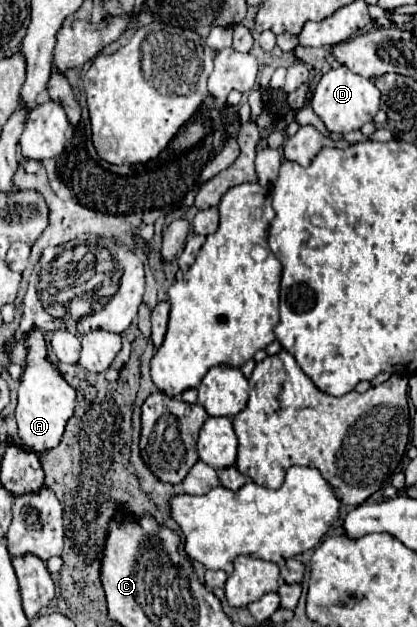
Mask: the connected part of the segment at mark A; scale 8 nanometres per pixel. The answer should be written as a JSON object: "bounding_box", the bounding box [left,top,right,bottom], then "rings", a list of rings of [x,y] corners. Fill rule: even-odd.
{"bounding_box":[16,329,76,455],"rings":[[[34,329],[28,335],[26,347],[28,347],[26,371],[22,375],[22,383],[18,389],[18,405],[16,405],[18,439],[22,445],[28,445],[32,453],[42,455],[44,451],[60,445],[60,437],[64,435],[66,423],[74,411],[76,391],[60,377],[60,371],[46,359],[46,341],[38,329]]]}

